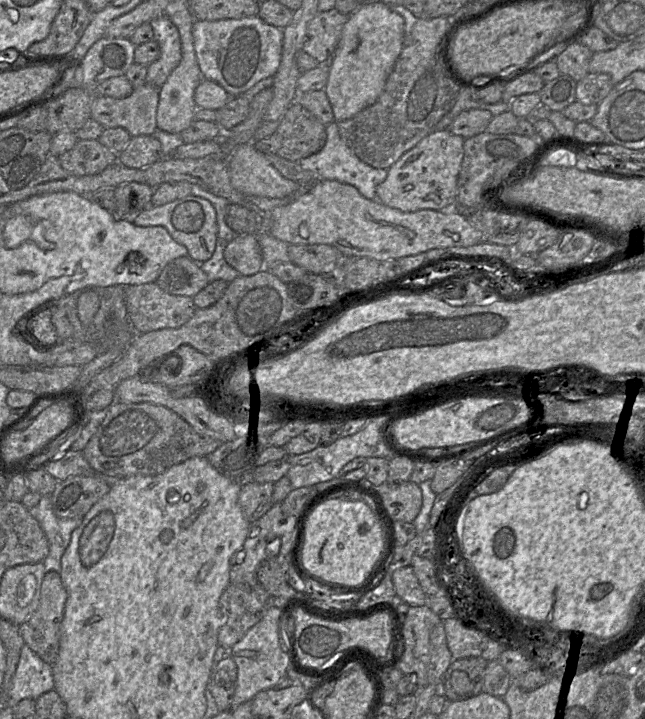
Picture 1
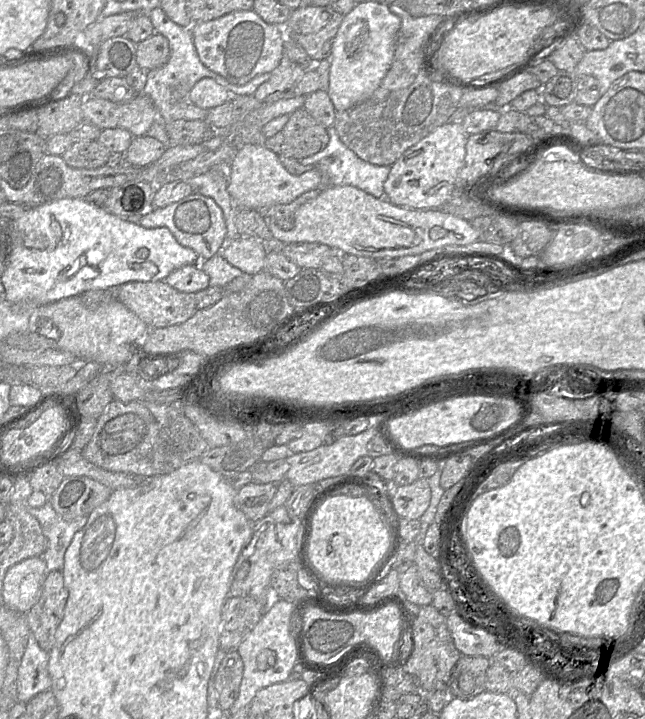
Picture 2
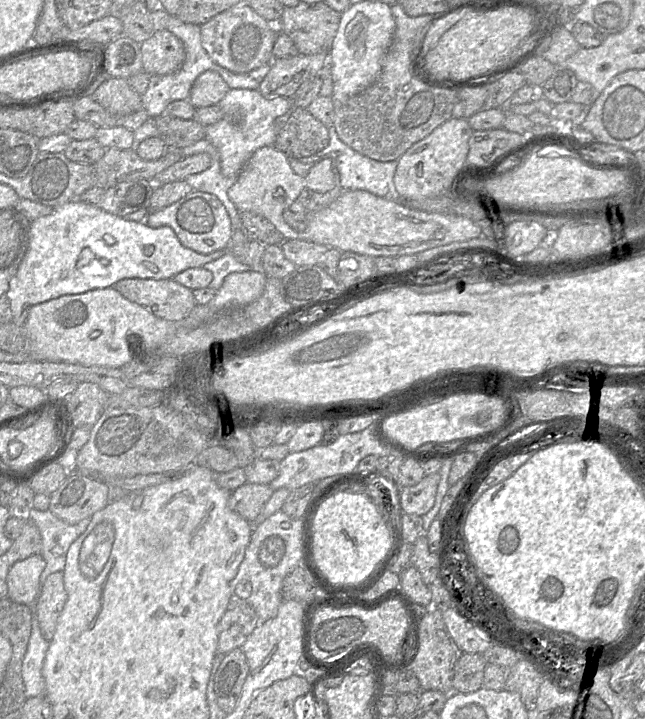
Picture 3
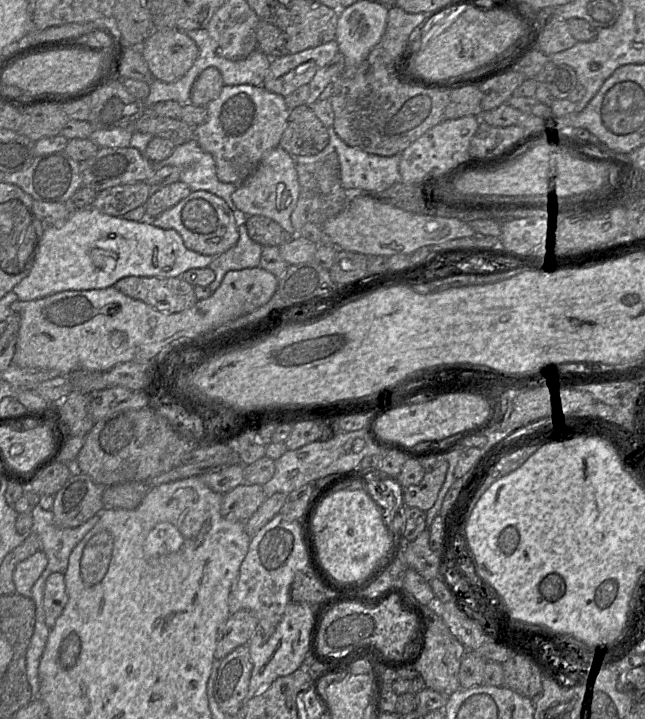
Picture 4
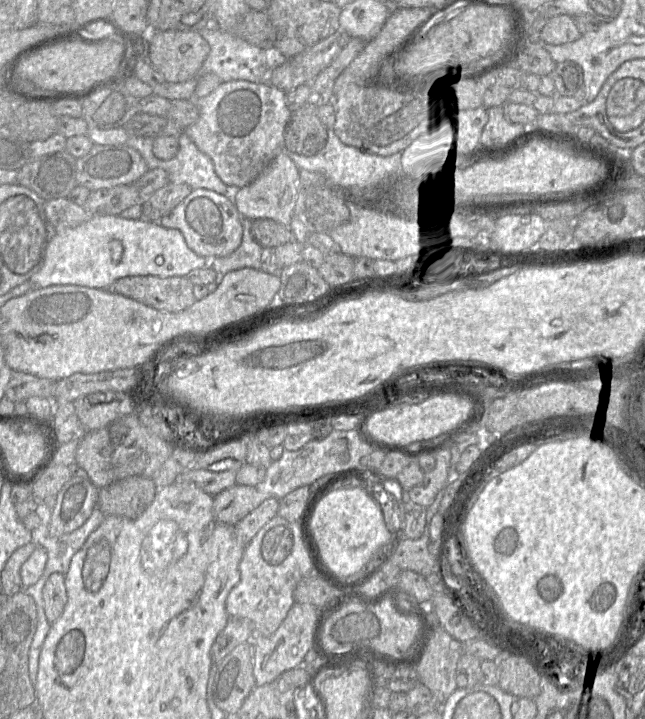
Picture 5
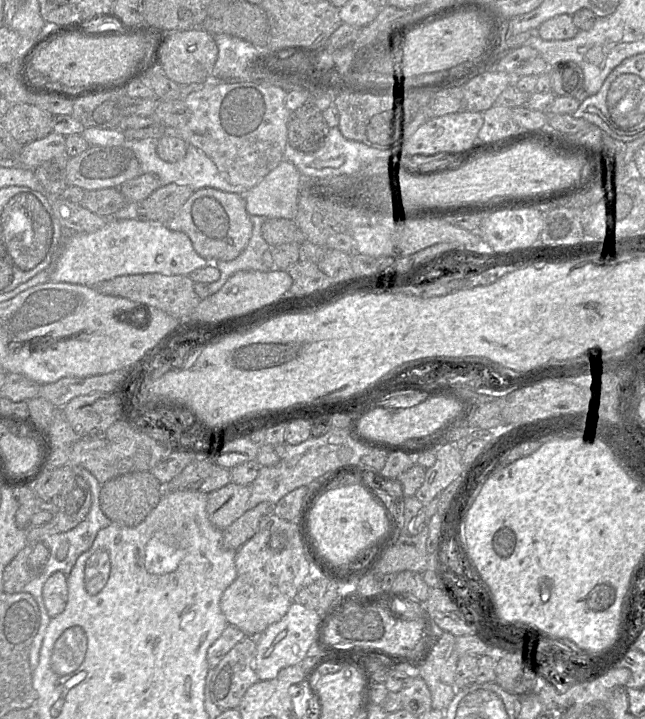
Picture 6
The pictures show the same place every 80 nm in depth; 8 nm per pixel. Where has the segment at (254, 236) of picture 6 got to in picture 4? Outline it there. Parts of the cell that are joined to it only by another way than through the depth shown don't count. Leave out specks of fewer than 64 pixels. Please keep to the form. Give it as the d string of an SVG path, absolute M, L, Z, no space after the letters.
M245 223L238 225L238 231L236 245L216 257L208 266L215 273L214 281L209 284L212 292L219 287L228 271L259 267L263 247L249 237Z

